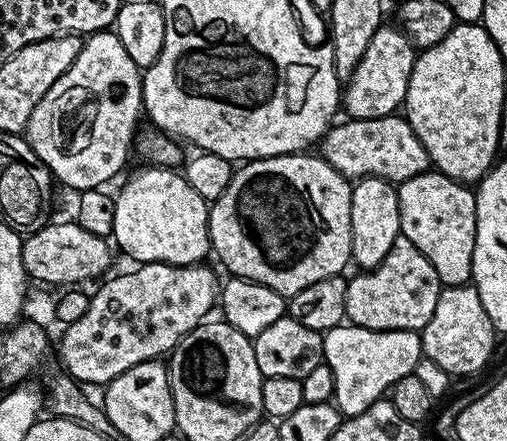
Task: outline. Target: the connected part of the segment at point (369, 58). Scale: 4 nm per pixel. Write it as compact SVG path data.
M382 25L370 37L366 51L358 61L353 75L342 87L342 107L348 119L373 119L397 114L404 106L410 85L410 73L416 64L417 48L399 26Z

